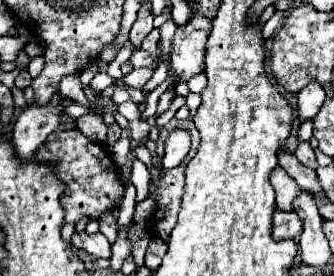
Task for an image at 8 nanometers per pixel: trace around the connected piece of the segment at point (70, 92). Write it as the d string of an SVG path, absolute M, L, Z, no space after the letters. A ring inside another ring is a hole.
M67 75L61 79L61 93L69 99L75 99L77 103L83 103L87 101L85 93L83 93L83 85L81 85L81 79L79 75Z

